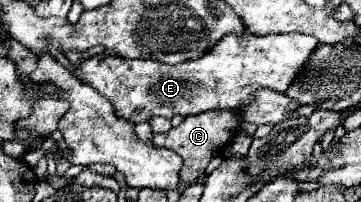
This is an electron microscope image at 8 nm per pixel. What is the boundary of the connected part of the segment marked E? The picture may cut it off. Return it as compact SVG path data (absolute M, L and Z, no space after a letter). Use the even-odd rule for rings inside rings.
M227 34L197 60L173 66L157 60L125 60L121 56L97 54L73 64L69 72L103 94L113 104L117 118L139 124L155 116L173 118L175 114L193 116L207 110L233 110L253 98L259 88L285 92L289 82L297 78L297 70L309 60L315 44L317 38L307 34Z

